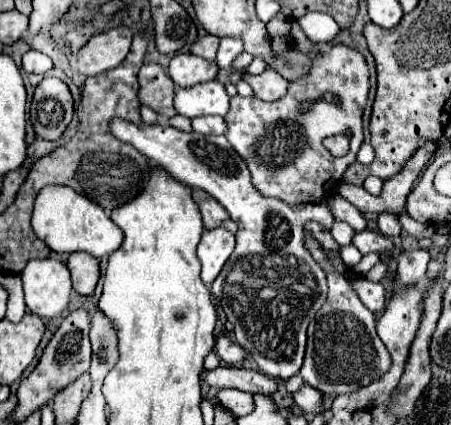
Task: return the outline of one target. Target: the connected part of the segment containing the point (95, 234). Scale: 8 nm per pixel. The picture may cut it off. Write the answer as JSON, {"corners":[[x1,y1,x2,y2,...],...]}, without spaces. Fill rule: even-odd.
{"corners":[[46,186,40,190,32,214,32,228,36,236,56,254,72,254,82,250,94,258,102,258,120,248,124,238,120,228,102,208,98,208,98,204,68,186]]}

